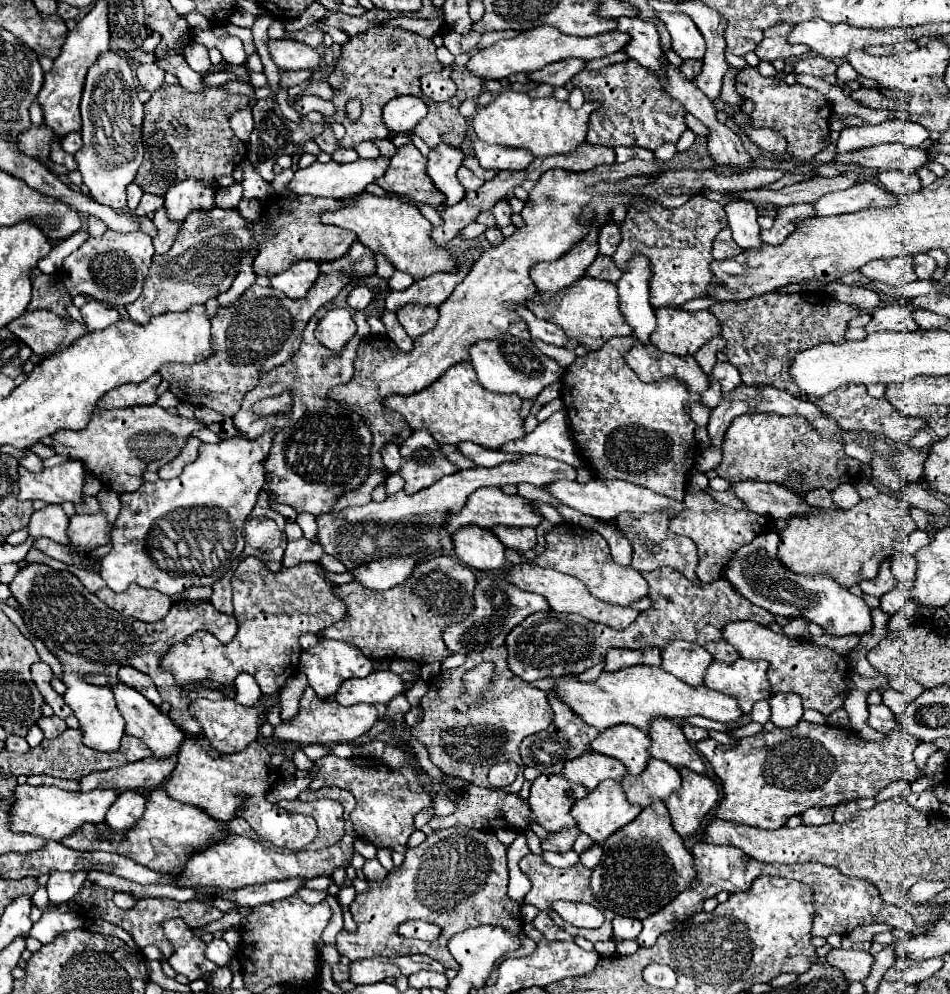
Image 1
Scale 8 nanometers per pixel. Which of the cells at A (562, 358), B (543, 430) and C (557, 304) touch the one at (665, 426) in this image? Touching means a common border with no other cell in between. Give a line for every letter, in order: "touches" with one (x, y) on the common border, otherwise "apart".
A: touches (569, 364)
B: touches (571, 438)
C: touches (608, 339)

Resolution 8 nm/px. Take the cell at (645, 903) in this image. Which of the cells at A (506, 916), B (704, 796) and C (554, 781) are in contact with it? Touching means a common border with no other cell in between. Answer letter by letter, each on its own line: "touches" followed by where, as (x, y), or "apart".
A: apart
B: touches (671, 821)
C: apart

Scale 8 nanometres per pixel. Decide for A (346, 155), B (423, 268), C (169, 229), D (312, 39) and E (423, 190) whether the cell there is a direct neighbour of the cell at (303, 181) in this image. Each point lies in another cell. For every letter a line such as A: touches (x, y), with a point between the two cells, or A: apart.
A: touches (344, 162)
B: touches (353, 195)
C: apart
D: apart
E: touches (385, 170)

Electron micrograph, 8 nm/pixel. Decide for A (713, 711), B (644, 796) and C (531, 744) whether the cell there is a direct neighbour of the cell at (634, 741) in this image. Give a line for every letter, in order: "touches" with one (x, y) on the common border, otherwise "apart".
A: touches (624, 724)
B: touches (643, 770)
C: touches (592, 740)

